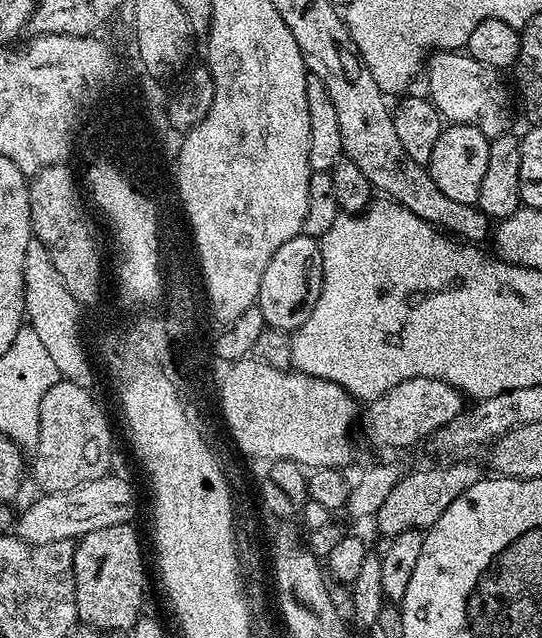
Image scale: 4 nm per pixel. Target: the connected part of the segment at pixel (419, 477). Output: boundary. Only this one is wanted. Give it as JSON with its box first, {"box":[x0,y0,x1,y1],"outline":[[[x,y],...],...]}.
{"box":[373,462,481,536],"outline":[[[457,462],[453,466],[435,466],[432,470],[415,470],[412,474],[404,473],[399,483],[385,496],[385,504],[373,515],[373,523],[386,536],[394,536],[410,530],[426,531],[473,484],[481,477],[479,466],[475,462]]]}

